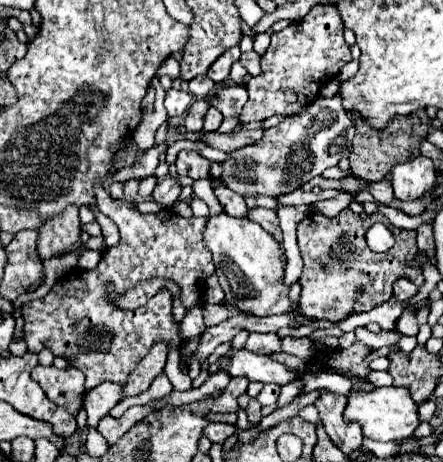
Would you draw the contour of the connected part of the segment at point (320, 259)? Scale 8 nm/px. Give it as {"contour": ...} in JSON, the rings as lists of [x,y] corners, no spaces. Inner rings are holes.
{"contour":[[[342,211],[336,219],[328,219],[320,213],[310,213],[298,223],[298,247],[304,259],[304,271],[300,277],[300,313],[314,319],[328,319],[332,323],[344,321],[352,313],[364,313],[390,299],[392,283],[404,277],[404,265],[414,265],[418,247],[416,231],[398,229],[387,223],[388,219],[377,213],[371,215],[374,222],[384,223],[396,237],[396,245],[386,253],[374,253],[366,245],[366,231],[374,223],[362,223],[362,217],[352,211]]]}

